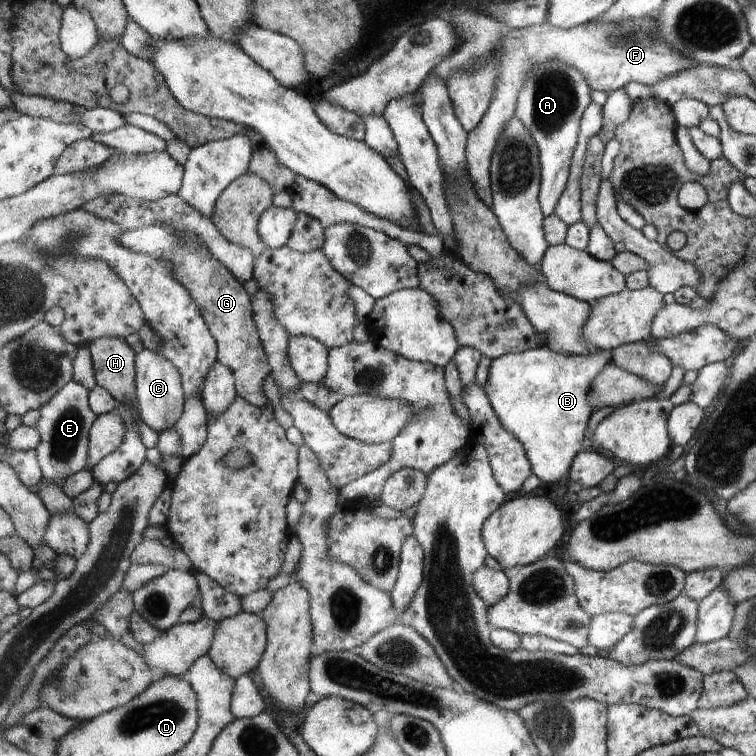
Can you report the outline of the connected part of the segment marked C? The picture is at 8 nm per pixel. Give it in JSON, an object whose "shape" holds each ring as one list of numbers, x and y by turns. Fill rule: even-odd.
{"shape":[[142,349,137,354,136,360,136,388,137,410,143,422,152,430,165,432,173,429,173,426,184,415,186,394,181,378,181,372,171,360,161,356,157,351]]}

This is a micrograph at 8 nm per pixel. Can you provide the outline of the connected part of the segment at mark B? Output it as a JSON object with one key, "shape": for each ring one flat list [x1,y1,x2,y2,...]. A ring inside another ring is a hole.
{"shape":[[544,344,535,350,508,354,491,361,483,388,485,394,497,413,499,422,523,444,532,472,542,483,549,485,567,482,568,487,568,473,573,462,588,446,587,430,591,416,594,414,590,399,592,386,611,362,611,351,599,349,587,355,571,356,571,354,555,352]]}

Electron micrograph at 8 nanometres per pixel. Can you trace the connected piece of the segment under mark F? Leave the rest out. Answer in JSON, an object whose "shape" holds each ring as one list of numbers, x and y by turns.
{"shape":[[653,16,623,25,589,22,567,30,555,28,548,23,527,26,519,30,505,29,498,46,503,48,505,56,501,56,501,72,497,76,491,108,481,124,475,130,467,132,467,146,465,146,469,177,483,204,493,208,491,175,493,154,497,150,497,144,501,142,501,136,505,136,509,124,516,116,519,92,523,90,525,82,529,80,529,74,537,64,563,60,565,64,583,73,594,90,604,91,607,94,634,81,651,88,665,76,697,65,694,61,689,61,688,57,677,53,672,45,664,44,664,41,656,36,655,21,656,18]]}

